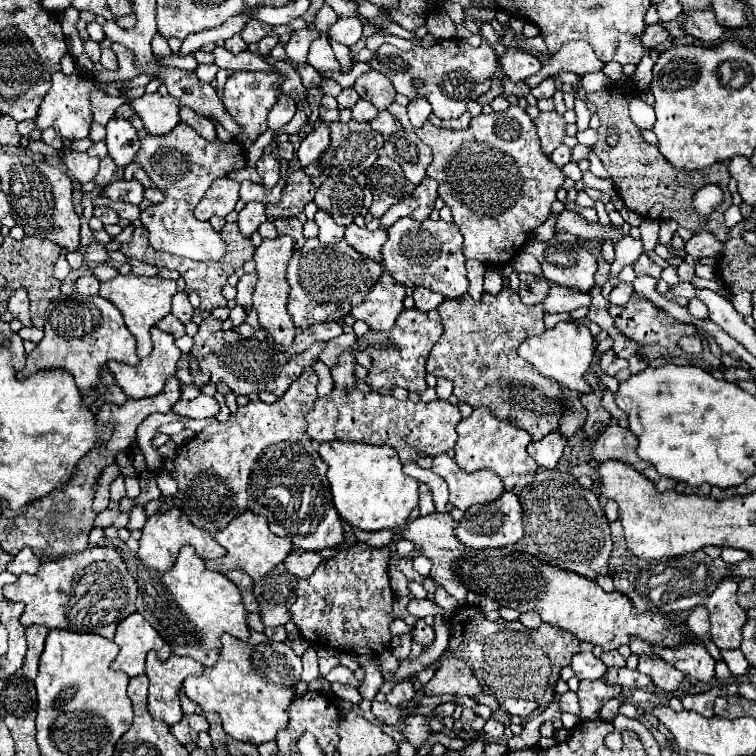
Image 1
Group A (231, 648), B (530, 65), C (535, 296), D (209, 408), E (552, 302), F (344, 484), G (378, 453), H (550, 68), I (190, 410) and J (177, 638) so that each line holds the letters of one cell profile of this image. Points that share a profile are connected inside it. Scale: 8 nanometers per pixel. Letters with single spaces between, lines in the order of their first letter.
A
B
C
D I
E
F G
H
J

